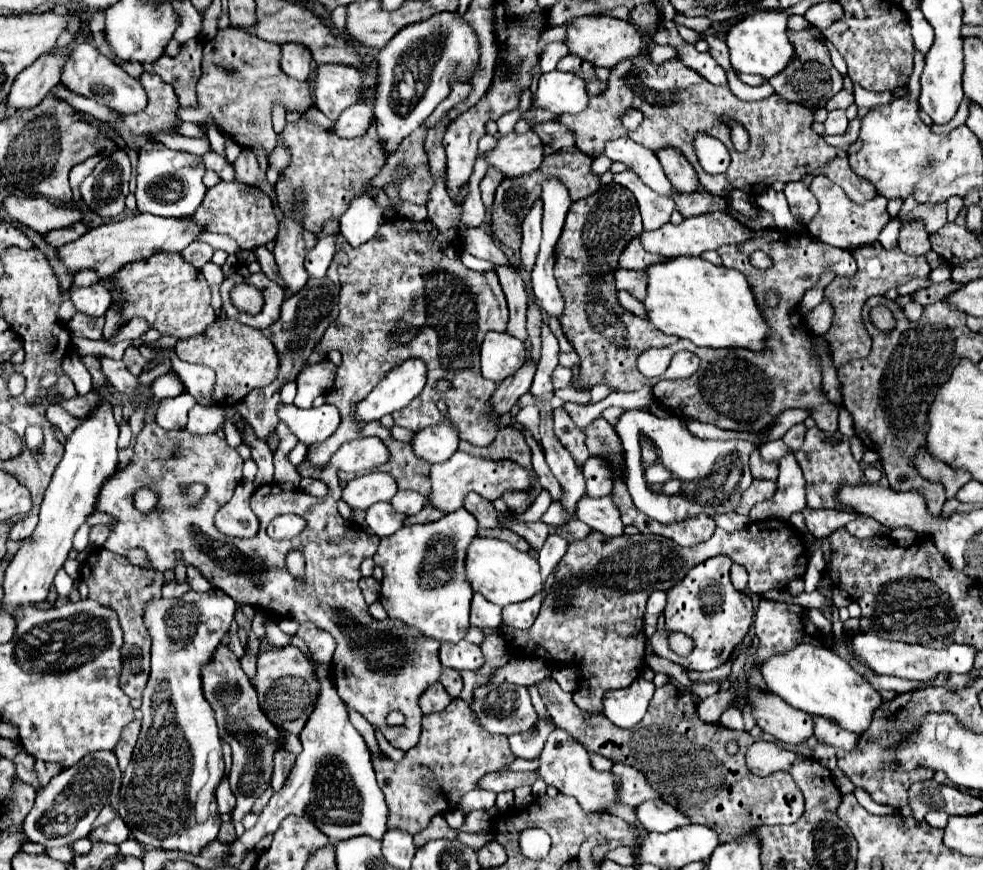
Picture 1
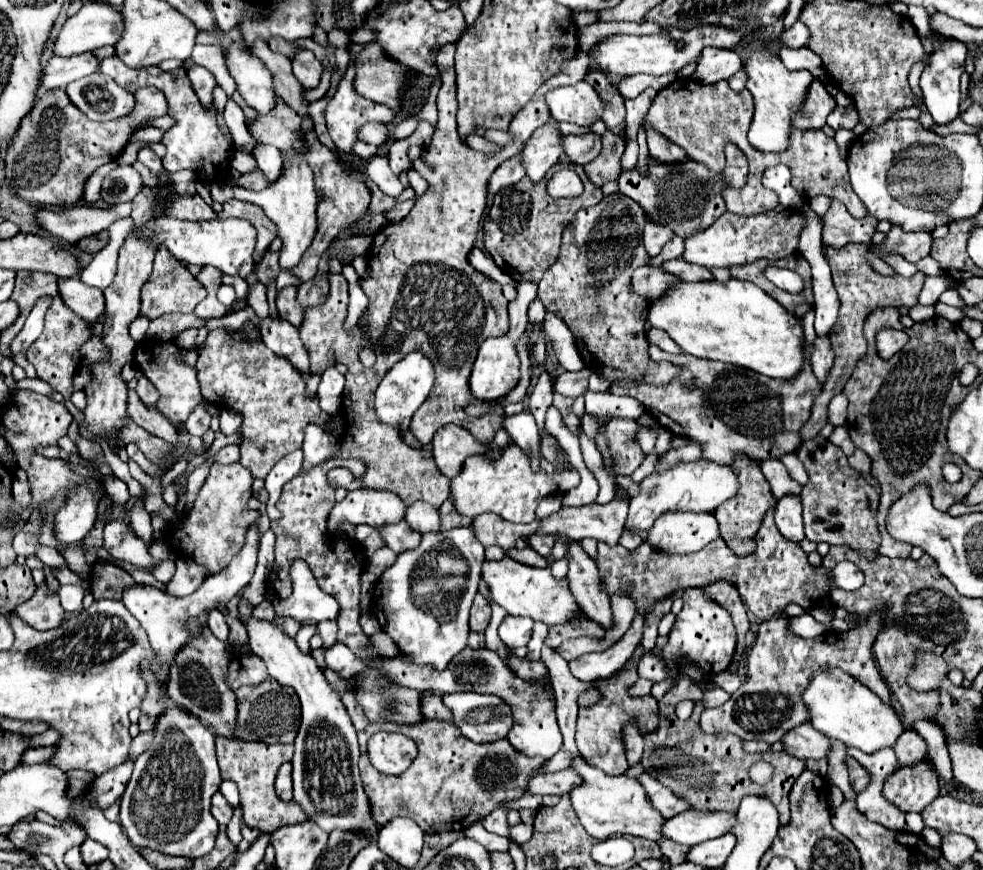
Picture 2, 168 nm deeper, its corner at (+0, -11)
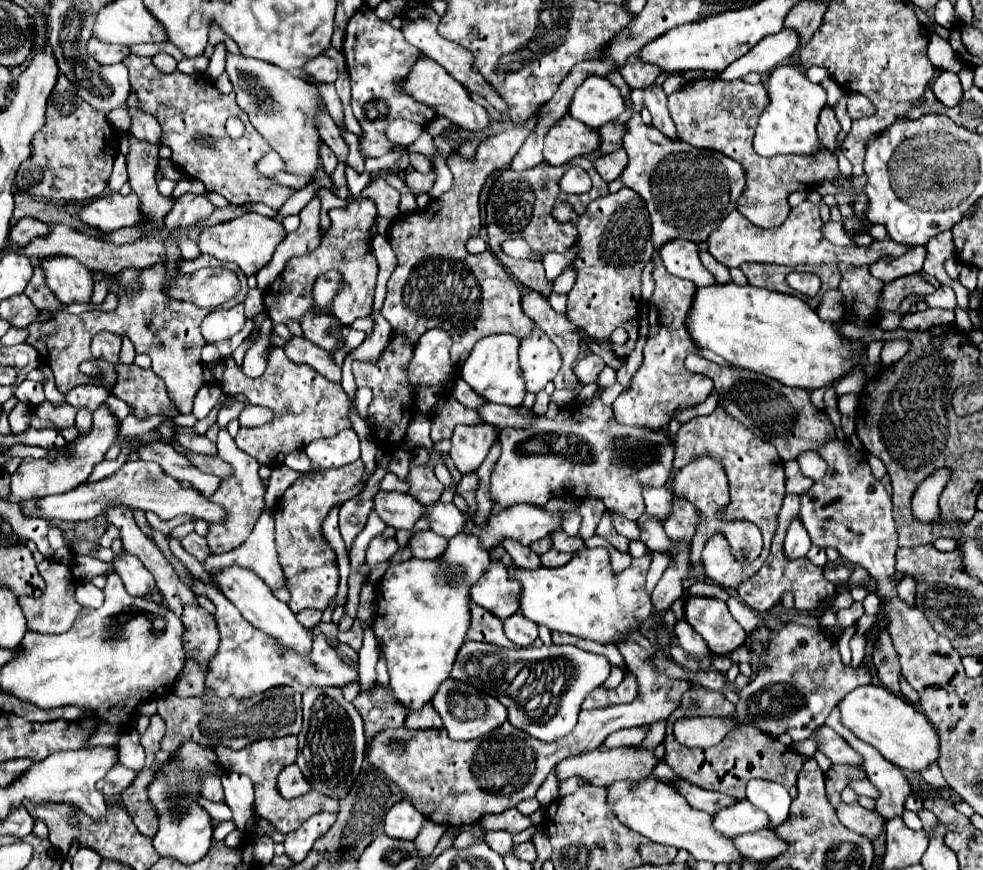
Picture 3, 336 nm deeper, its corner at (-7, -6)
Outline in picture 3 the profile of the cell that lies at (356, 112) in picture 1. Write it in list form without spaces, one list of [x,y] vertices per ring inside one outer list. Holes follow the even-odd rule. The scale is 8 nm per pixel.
[[[402,118],[394,120],[386,128],[388,140],[392,140],[392,144],[402,144],[402,146],[410,146],[422,132],[424,132],[424,126],[410,120],[402,120]]]

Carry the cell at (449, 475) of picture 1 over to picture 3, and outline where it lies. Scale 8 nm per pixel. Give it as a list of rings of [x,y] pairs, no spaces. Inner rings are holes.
[[[598,388],[592,402],[586,404],[586,406],[574,406],[574,408],[560,408],[560,412],[550,420],[546,416],[534,416],[536,420],[528,426],[528,428],[502,428],[500,430],[500,440],[502,440],[502,456],[498,458],[494,470],[492,470],[492,478],[490,478],[490,496],[492,496],[492,502],[502,506],[502,508],[508,508],[512,504],[520,504],[520,502],[526,502],[526,504],[536,504],[536,506],[544,506],[550,498],[558,498],[558,496],[574,496],[574,498],[598,498],[604,502],[606,510],[608,512],[616,512],[616,514],[622,514],[624,518],[628,520],[638,520],[642,514],[644,514],[644,500],[642,500],[642,488],[646,486],[654,486],[654,488],[660,488],[660,486],[666,486],[670,474],[672,474],[672,460],[674,460],[674,438],[668,436],[668,432],[664,428],[658,428],[658,430],[652,430],[648,426],[626,426],[626,424],[620,424],[616,422],[614,418],[614,410],[612,406],[604,406],[598,398],[598,394],[602,392],[604,388]]]

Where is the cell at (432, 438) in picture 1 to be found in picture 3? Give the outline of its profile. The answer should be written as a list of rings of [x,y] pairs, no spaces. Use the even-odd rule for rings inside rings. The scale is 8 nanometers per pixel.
[[[474,424],[474,426],[456,426],[452,434],[450,458],[462,474],[478,470],[484,462],[490,446],[494,444],[498,430],[490,424]]]

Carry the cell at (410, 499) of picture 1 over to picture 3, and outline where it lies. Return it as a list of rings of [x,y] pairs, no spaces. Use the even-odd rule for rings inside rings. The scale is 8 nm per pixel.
[[[436,502],[430,508],[430,530],[444,538],[452,538],[460,534],[466,526],[466,520],[468,520],[466,514],[462,514],[454,504]]]

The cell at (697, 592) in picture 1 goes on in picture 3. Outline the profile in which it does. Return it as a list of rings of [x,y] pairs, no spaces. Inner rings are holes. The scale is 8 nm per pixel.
[[[688,596],[684,602],[684,618],[716,656],[736,650],[746,640],[744,628],[732,618],[726,602],[722,600]]]

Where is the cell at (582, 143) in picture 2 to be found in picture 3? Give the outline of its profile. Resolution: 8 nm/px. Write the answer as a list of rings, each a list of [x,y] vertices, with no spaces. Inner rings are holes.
[[[608,122],[600,132],[600,154],[610,154],[622,148],[622,136],[626,134],[626,124]]]

